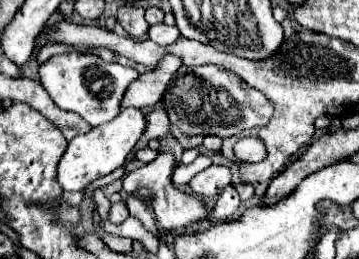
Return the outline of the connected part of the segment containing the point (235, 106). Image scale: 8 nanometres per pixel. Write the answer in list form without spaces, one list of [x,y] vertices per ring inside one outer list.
[[[215,64],[181,66],[165,90],[163,104],[171,124],[187,136],[219,136],[229,138],[253,126],[263,126],[273,114],[271,102],[255,88],[241,82],[237,74]]]

